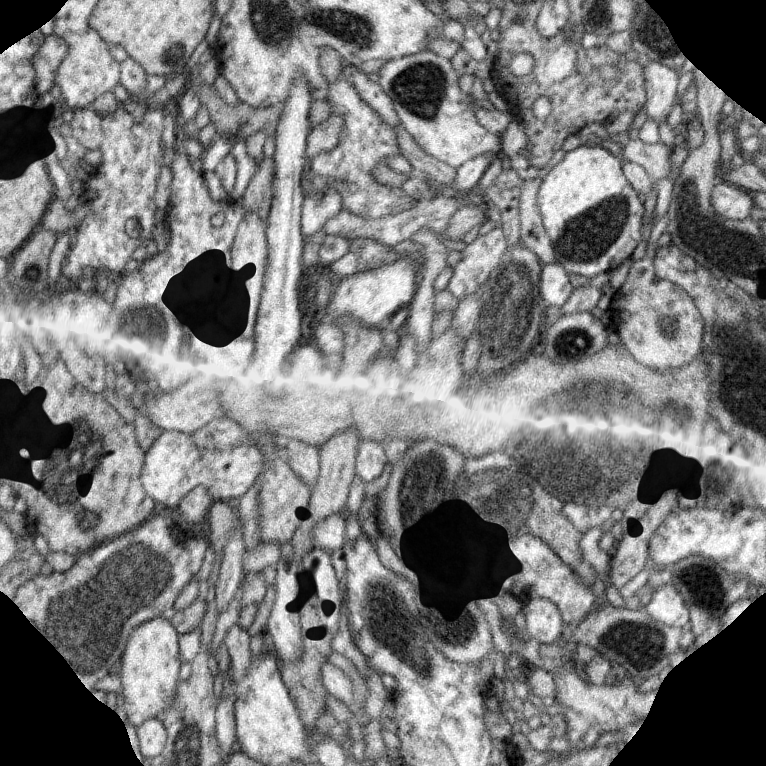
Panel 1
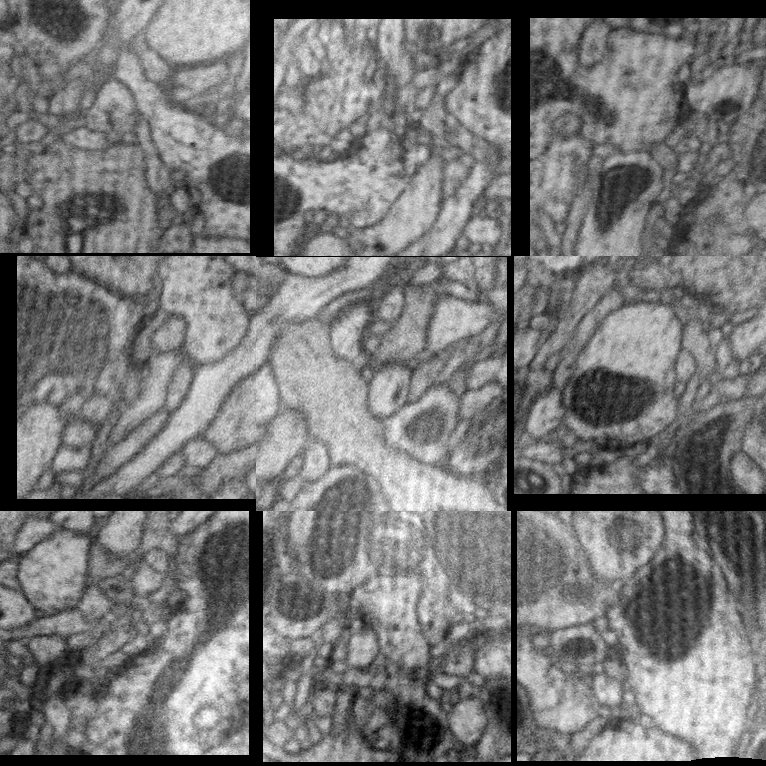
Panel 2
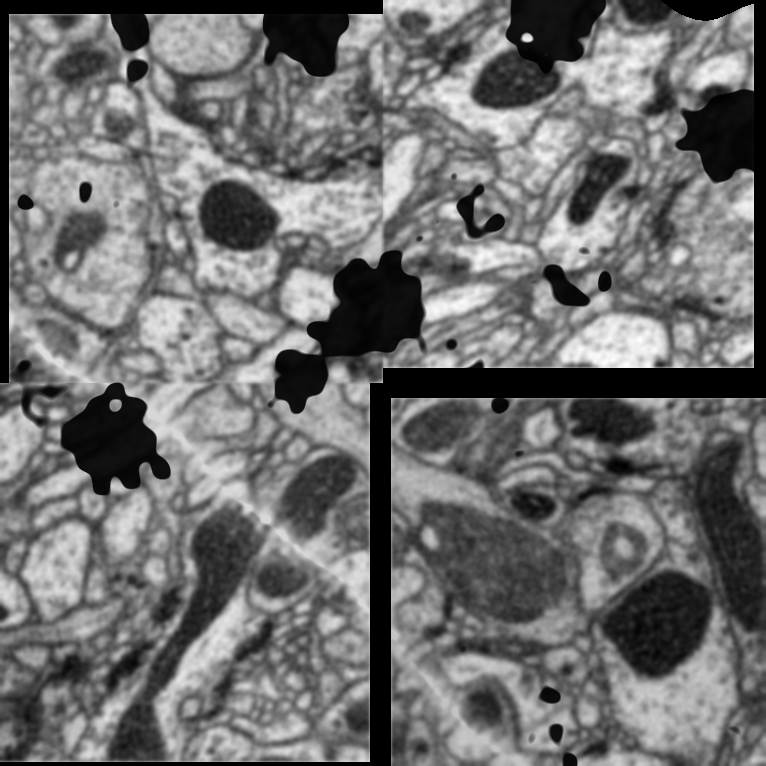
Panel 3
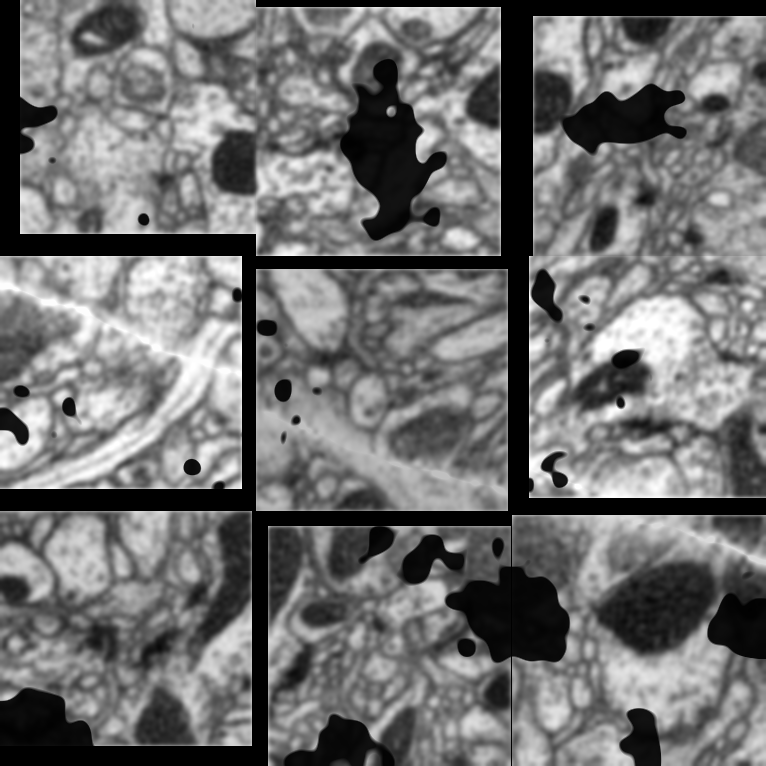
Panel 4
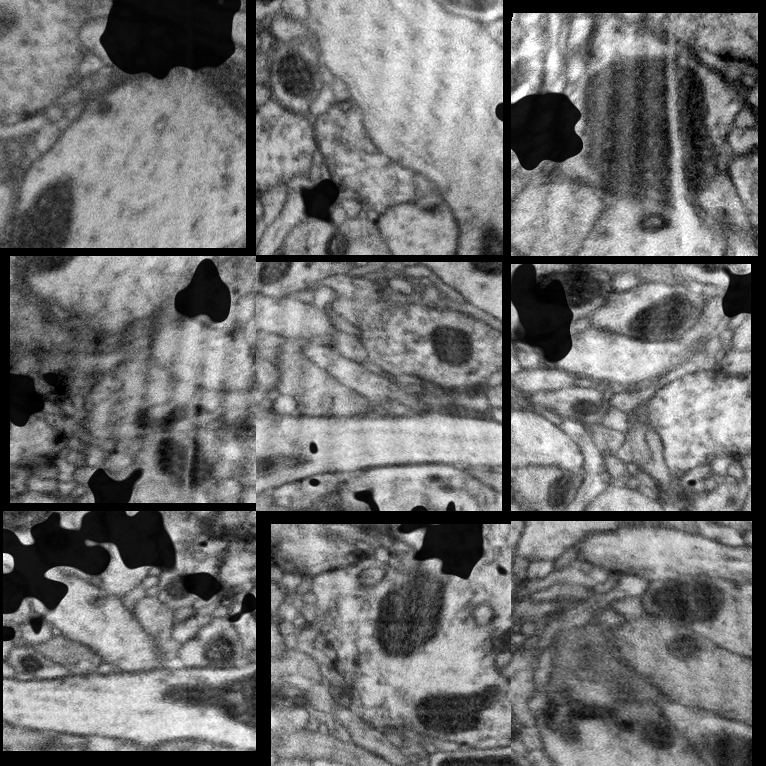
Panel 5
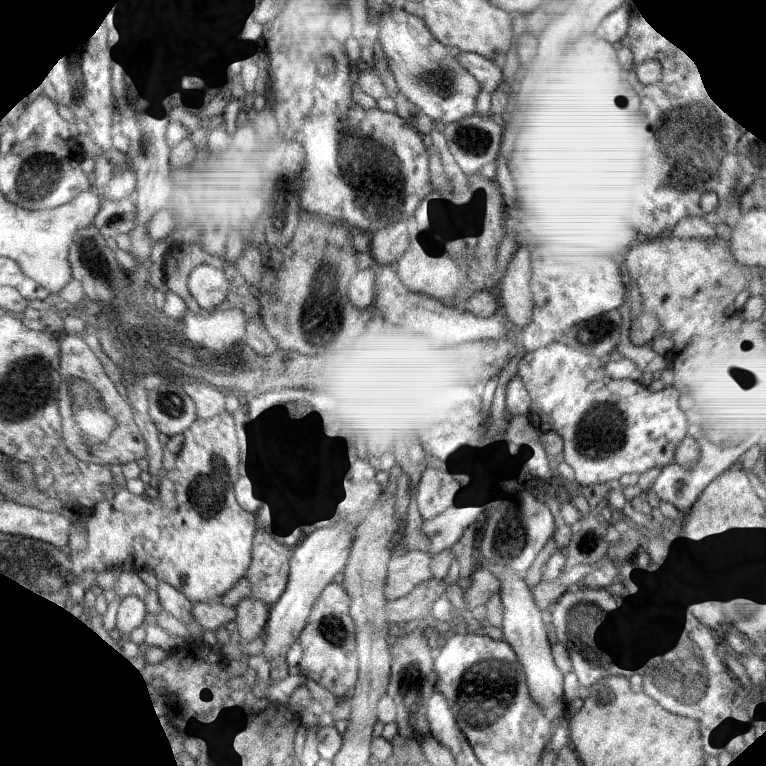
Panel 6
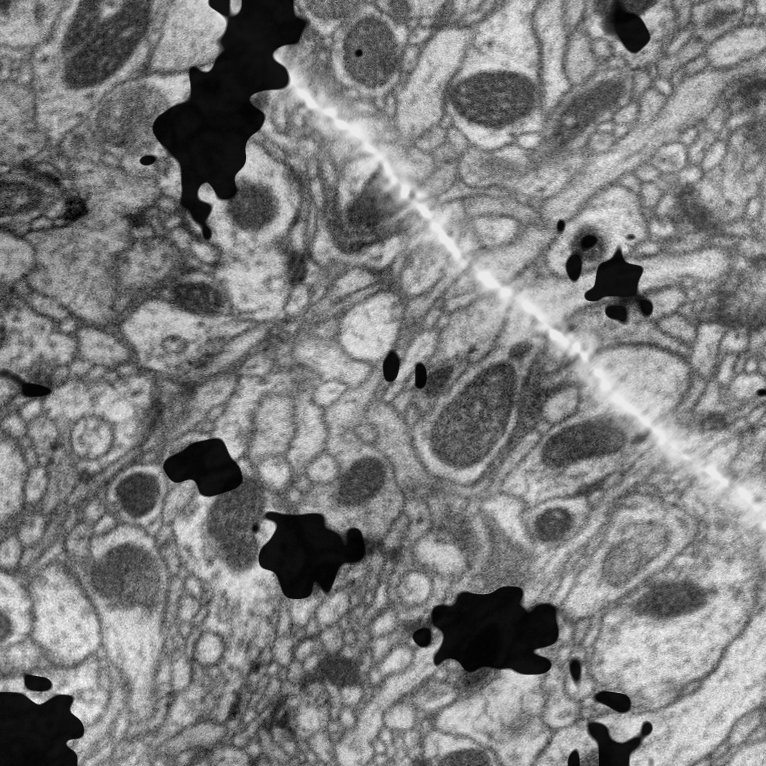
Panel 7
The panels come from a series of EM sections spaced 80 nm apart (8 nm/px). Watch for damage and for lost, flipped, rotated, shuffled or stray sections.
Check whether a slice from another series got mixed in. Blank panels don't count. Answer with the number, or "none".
5

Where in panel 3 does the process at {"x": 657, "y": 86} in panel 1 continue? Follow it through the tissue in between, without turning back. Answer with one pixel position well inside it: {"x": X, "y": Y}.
{"x": 736, "y": 348}

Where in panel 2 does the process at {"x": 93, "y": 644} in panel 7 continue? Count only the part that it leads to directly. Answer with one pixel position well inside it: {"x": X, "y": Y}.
{"x": 50, "y": 576}

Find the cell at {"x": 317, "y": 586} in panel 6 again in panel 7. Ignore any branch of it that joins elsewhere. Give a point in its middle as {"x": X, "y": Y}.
{"x": 550, "y": 300}

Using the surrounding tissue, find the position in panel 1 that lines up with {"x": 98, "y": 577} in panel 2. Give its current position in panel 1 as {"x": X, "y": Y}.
{"x": 308, "y": 711}

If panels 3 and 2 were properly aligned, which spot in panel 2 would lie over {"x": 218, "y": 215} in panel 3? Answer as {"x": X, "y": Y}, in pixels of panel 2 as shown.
{"x": 222, "y": 180}

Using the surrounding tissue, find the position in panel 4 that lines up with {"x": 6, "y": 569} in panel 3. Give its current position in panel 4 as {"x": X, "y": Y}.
{"x": 29, "y": 550}

